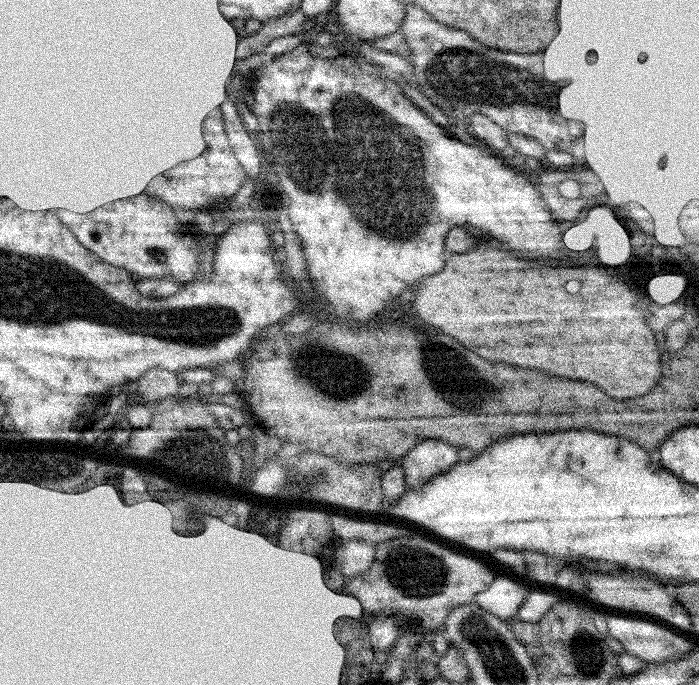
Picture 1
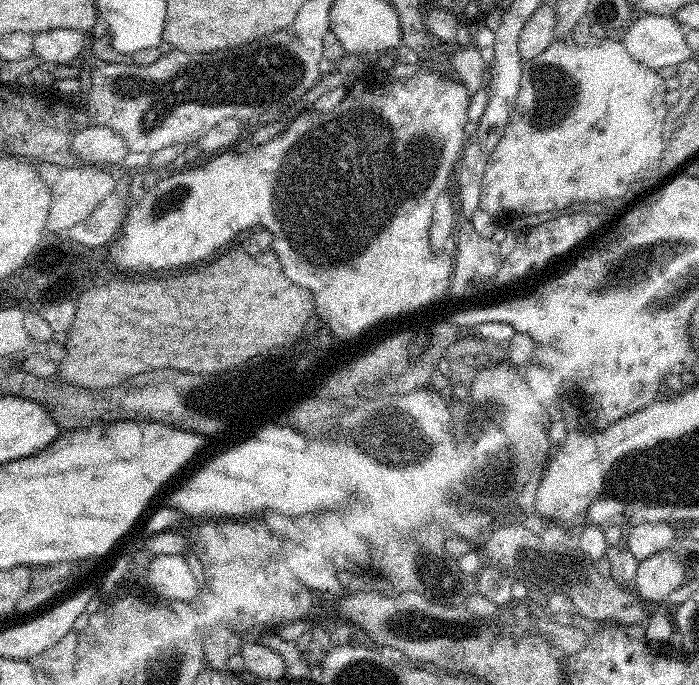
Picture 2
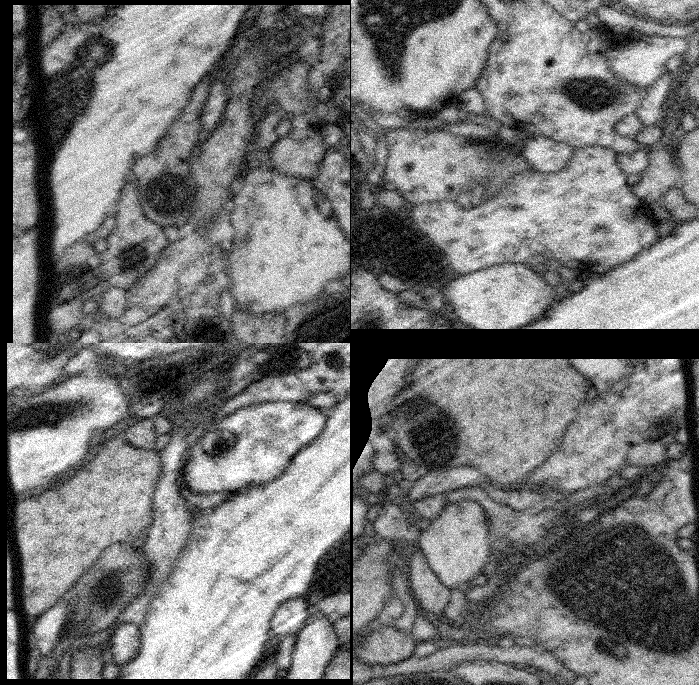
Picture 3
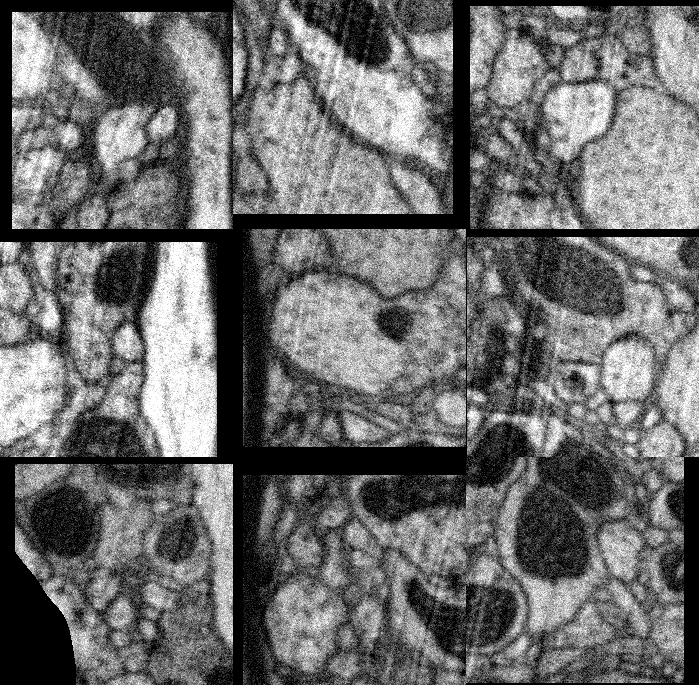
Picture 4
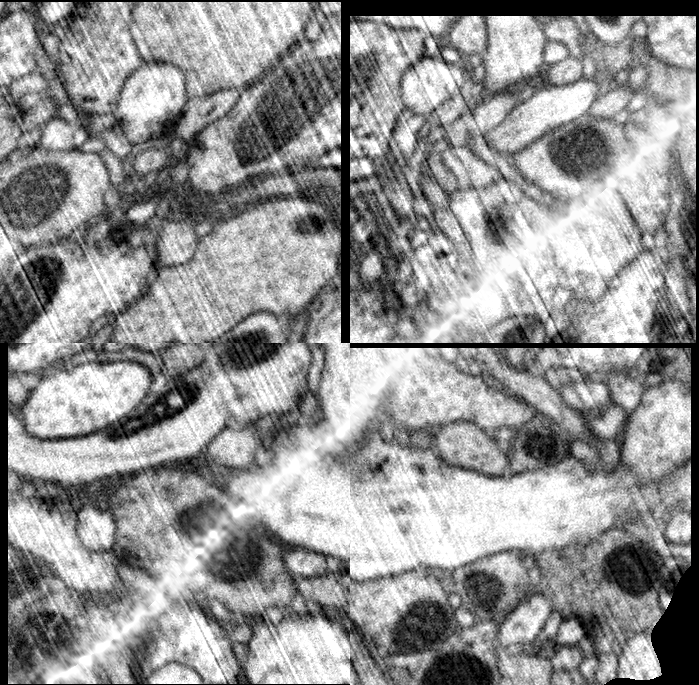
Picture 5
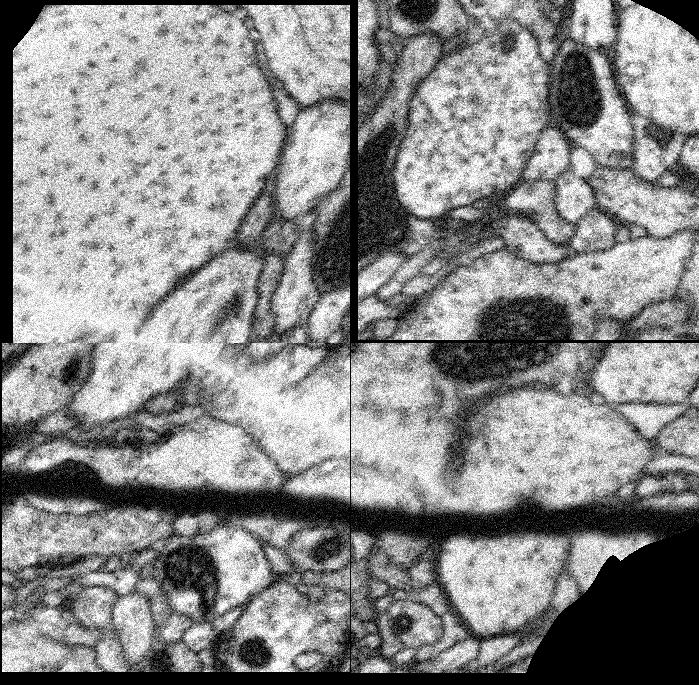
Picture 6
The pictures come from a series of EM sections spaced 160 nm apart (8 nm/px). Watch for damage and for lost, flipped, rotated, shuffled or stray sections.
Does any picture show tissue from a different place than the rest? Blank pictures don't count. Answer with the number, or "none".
6

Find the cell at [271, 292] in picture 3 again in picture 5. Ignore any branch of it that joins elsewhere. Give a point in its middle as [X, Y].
[308, 662]

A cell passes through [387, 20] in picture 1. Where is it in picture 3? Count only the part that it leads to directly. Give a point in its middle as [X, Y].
[455, 545]

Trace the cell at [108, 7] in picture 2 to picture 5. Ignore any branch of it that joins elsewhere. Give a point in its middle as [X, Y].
[152, 99]

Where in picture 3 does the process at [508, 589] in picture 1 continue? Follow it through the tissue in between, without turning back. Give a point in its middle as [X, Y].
[317, 646]

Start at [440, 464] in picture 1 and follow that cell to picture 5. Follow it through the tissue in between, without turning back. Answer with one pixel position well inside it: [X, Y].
[233, 449]

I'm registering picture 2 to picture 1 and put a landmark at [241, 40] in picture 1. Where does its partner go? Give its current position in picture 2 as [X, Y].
[482, 48]

